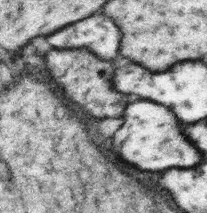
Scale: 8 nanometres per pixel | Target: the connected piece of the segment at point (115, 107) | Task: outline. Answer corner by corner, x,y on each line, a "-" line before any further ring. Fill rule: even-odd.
51,49
45,53
45,67
51,77
53,77
53,73
59,77
59,81
53,81
53,83
59,85
63,95
93,117
101,117
101,119
119,117
123,113
123,109
127,107
127,103
139,99
139,97
125,95
125,93
121,95
119,91
115,91
111,87
111,77
115,73
113,61
101,61
87,49
65,49
65,51

